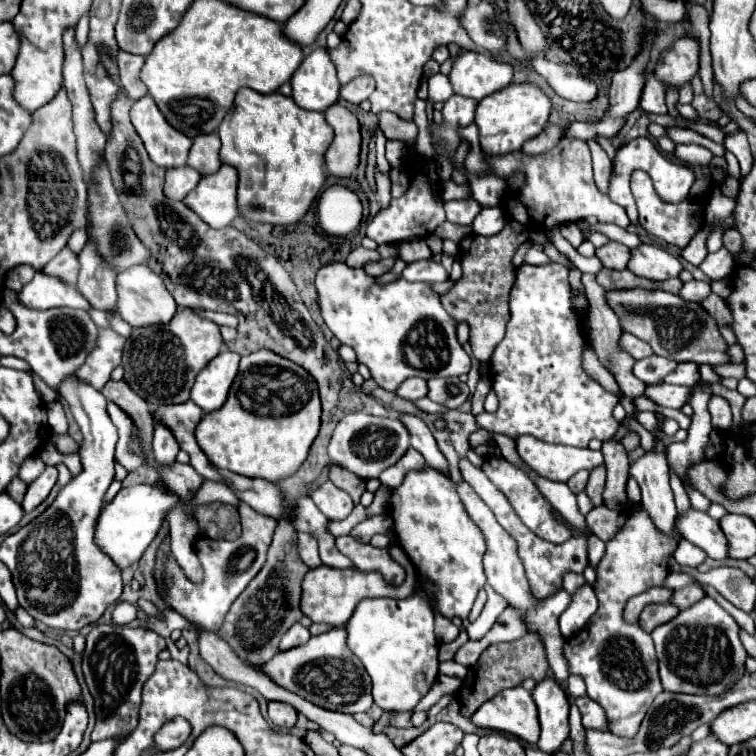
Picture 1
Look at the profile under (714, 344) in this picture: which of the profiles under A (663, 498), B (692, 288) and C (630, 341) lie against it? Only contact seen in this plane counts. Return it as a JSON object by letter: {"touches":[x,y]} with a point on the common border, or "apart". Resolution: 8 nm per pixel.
{"A":"apart","B":{"touches":[686,299]},"C":{"touches":[640,339]}}

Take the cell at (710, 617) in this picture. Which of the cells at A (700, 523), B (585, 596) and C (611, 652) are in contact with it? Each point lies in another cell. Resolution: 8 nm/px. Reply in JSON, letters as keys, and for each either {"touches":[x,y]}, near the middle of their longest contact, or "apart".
{"A":"apart","B":"apart","C":{"touches":[657,661]}}

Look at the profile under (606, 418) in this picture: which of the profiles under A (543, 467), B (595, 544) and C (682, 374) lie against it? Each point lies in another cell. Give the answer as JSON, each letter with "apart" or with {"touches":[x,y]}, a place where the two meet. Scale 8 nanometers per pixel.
{"A":{"touches":[549,442]},"B":"apart","C":"apart"}

